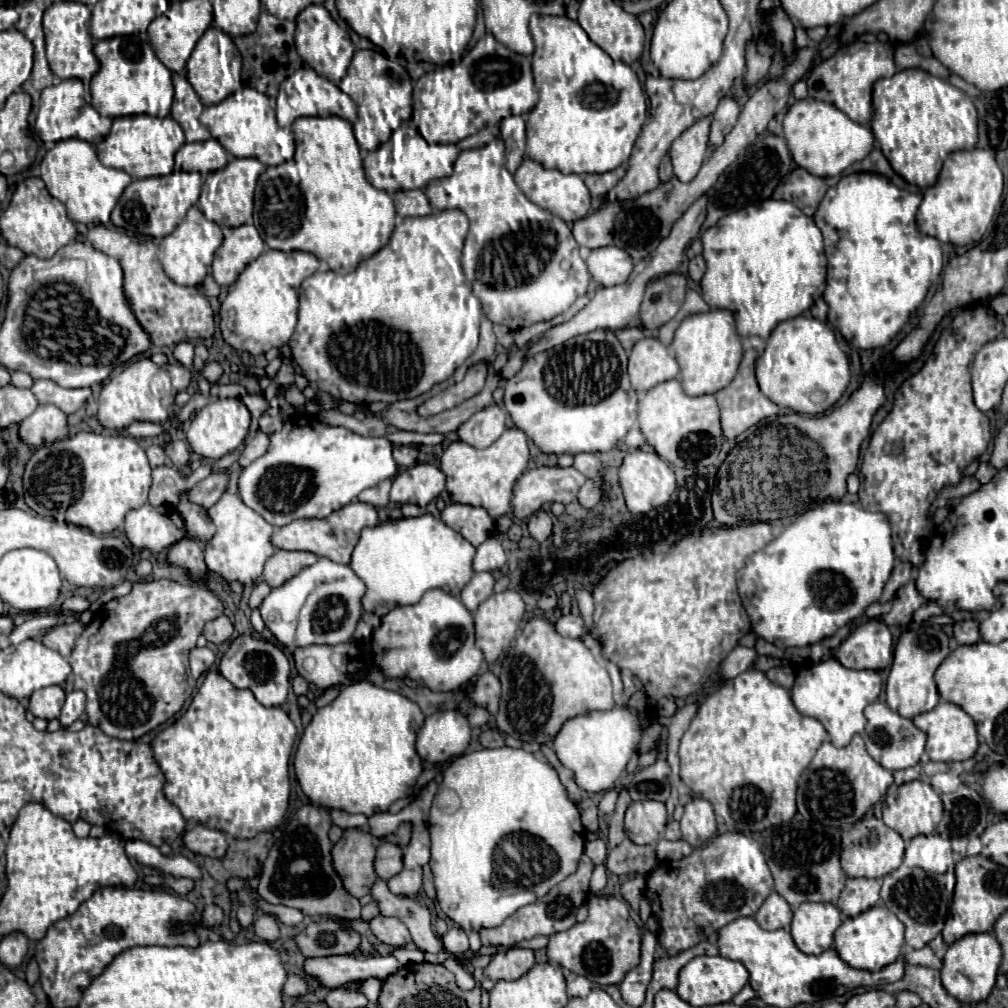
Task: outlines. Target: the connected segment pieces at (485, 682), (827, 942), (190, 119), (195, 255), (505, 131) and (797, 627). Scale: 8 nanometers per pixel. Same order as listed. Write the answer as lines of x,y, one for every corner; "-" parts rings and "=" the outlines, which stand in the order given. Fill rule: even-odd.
492,672
480,674
474,684
474,690
470,692
470,700
472,704
486,708
490,714
496,714
500,700
500,680
=
804,902
794,910
794,918
792,918
792,938
796,942
796,946
804,952
804,954
822,954
824,950
828,950
834,942
834,930
840,926
842,916
840,910
834,904
818,904
818,902
=
178,74
172,76
174,82
174,102
172,102
172,112
170,116
182,126
186,134
186,142
200,142
208,140
210,132
200,124
200,114
204,110
200,98
196,96
194,88
190,82
=
196,204
188,210
184,222
172,234
162,238
160,248
158,248
158,256
160,256
160,262
164,266
166,276
172,282
176,282
180,286
198,286
206,278
206,274
212,266
212,260
214,260
214,252
218,250
220,244
222,244
220,226
216,222
206,220
206,216
198,210
=
510,116
500,123
500,137
506,148
506,168
516,172
526,150
526,124
522,116
=
824,502
804,512
778,538
774,538
772,544
752,554
744,568
740,568
736,580
752,630
776,646
790,648
816,644
834,636
834,632
846,622
860,618
866,606
878,602
892,566
894,552
890,524
882,512
868,512
850,502

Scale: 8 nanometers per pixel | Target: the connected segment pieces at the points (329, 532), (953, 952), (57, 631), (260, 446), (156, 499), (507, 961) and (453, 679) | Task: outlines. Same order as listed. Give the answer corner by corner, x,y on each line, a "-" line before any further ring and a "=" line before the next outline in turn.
352,502
344,506
340,512
334,512
332,516
324,520
294,520
288,526
276,528
272,536
272,544
280,550
306,550
320,558
324,556
324,558
330,558
332,562
348,564
352,550
360,540
362,528
372,528
376,524
378,524
378,514
374,506
364,504
364,502
=
968,934
948,946
940,970
942,984
948,990
948,994
960,1000
962,1004
978,1004
986,1000
990,990
994,988
1000,960
1000,944
996,944
996,938
992,934
=
72,622
72,624
62,624
62,626
54,626
52,630
48,630
42,638
42,642
60,652
64,658
70,656
74,644
76,644
76,638
82,634
84,630
84,624
82,622
=
258,432
248,444
246,444
246,450
244,450
244,454
240,456
240,466
248,466
250,462
254,462
256,458
260,458
266,450
268,450
268,444
270,444
270,438
268,438
268,434
264,434
264,432
=
158,466
152,470
152,488
150,488
150,504
172,504
176,506
180,500
180,492
192,486
190,480
182,478
180,472
172,466
=
500,948
488,966
484,968
484,976
492,982
498,980
518,980
536,964
534,952
526,948
=
430,590
418,604
398,606
382,618
378,630
372,632
372,660
386,676
410,678
434,692
460,690
470,678
474,678
482,664
482,652
474,644
474,620
470,610
452,594
444,590

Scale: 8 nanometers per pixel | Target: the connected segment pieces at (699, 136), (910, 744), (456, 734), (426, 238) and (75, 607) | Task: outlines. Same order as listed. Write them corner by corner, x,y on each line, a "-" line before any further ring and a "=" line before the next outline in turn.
710,118
698,120
692,128
684,130
682,136
672,142
670,162
680,182
688,182
696,176
706,158
708,144
710,144
=
872,702
868,704
868,708
864,710
866,716
866,748
868,754
882,764
888,770
902,770
902,768
910,768
914,764
920,762
920,756
924,752
924,744
926,744
926,734
922,730
918,730
914,726
912,720
902,718
898,712
892,712
888,708
888,704
884,702
=
458,710
436,712
426,718
418,732
416,750
424,762
442,764
462,756
470,744
470,724
=
460,210
404,218
392,232
384,250
358,266
356,272
338,276
332,270
326,270
308,276
298,290
298,324
290,338
292,356
304,370
304,376
322,392
356,404
370,404
376,400
390,404
404,398
416,398
434,384
448,380
476,350
482,316
480,300
472,294
460,266
466,234
468,218
=
70,596
70,598
64,600
62,610
64,610
64,612
84,612
84,610
88,610
88,606
90,606
90,602
88,602
86,598

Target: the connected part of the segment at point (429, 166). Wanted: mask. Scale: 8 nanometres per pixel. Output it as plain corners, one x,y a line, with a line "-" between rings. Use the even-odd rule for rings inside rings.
404,122
398,130
394,131
394,136
378,146
376,150
368,152
364,158
364,170
366,178
372,186
386,190
386,192
398,192
398,190
414,190
414,188
424,188
430,180
438,180
444,176
452,174
454,160
458,156
456,144
434,144
430,146
416,130
412,122

